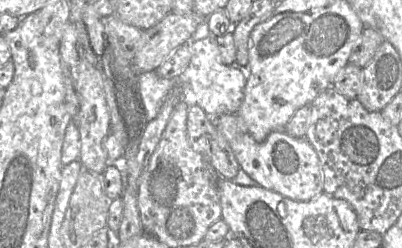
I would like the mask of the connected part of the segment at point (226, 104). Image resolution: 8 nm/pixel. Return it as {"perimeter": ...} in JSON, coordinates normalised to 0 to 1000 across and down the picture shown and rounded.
{"perimeter":[[[515,77],[493,105],[478,141],[473,198],[473,254],[440,319],[453,359],[463,367],[460,383],[527,480],[557,460],[592,456],[607,395],[612,286],[592,262],[552,254],[537,149],[525,141]]]}

